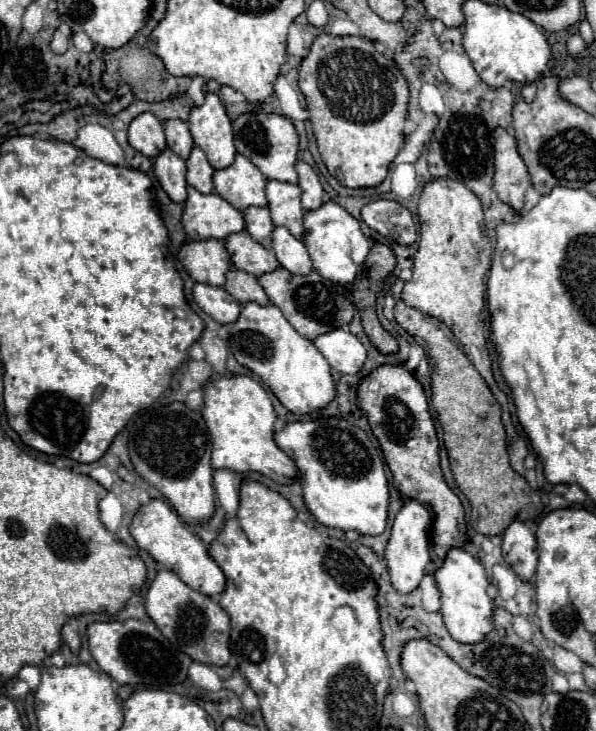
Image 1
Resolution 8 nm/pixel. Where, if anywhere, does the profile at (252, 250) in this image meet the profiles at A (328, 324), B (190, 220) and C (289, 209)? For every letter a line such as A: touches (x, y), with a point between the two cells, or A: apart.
A: touches (269, 271)
B: touches (234, 233)
C: apart

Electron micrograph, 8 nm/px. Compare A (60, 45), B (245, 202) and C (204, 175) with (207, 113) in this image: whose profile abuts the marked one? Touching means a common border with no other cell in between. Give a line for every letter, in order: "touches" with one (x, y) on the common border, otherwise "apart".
A: apart
B: touches (229, 165)
C: touches (206, 157)

